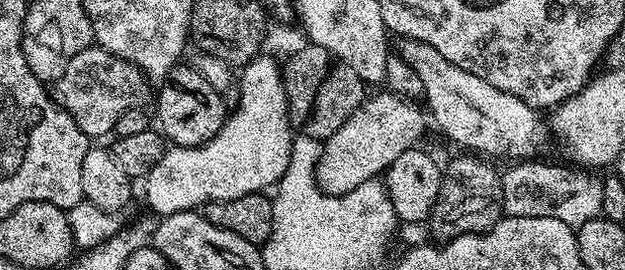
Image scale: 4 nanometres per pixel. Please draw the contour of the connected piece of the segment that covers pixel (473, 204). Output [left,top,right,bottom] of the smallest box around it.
[430,154,505,241]

